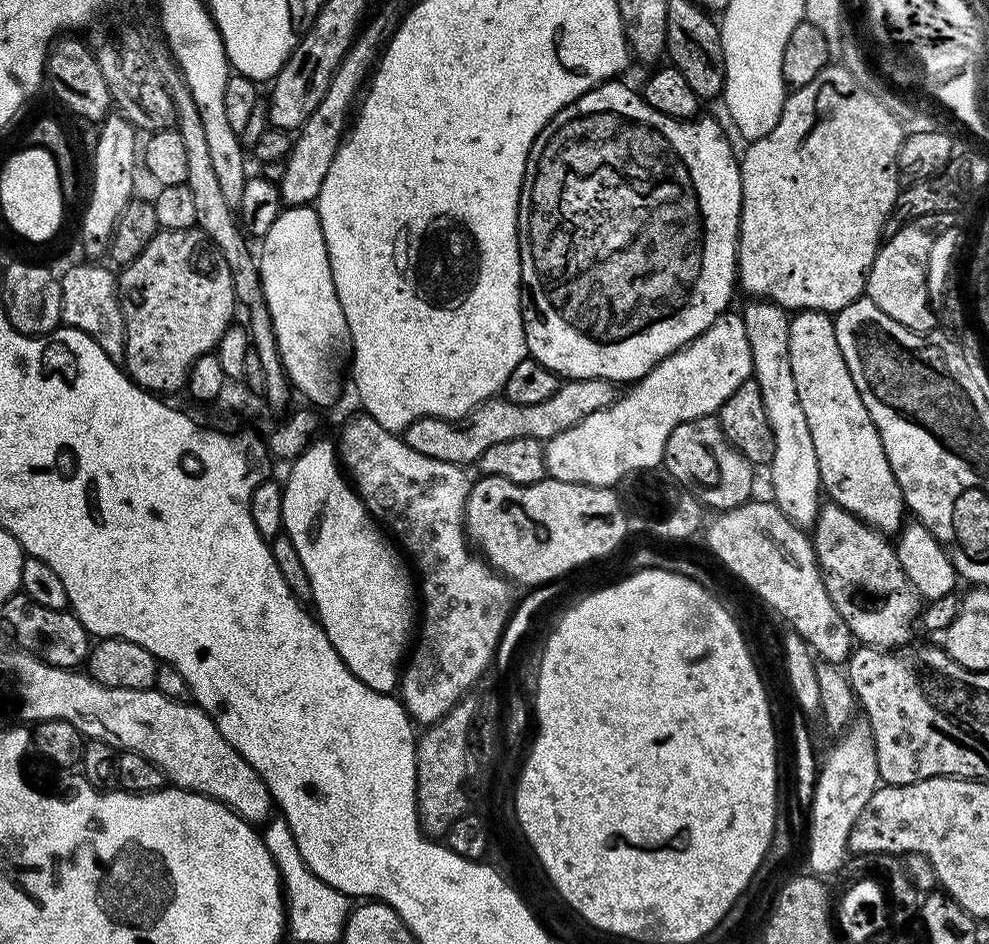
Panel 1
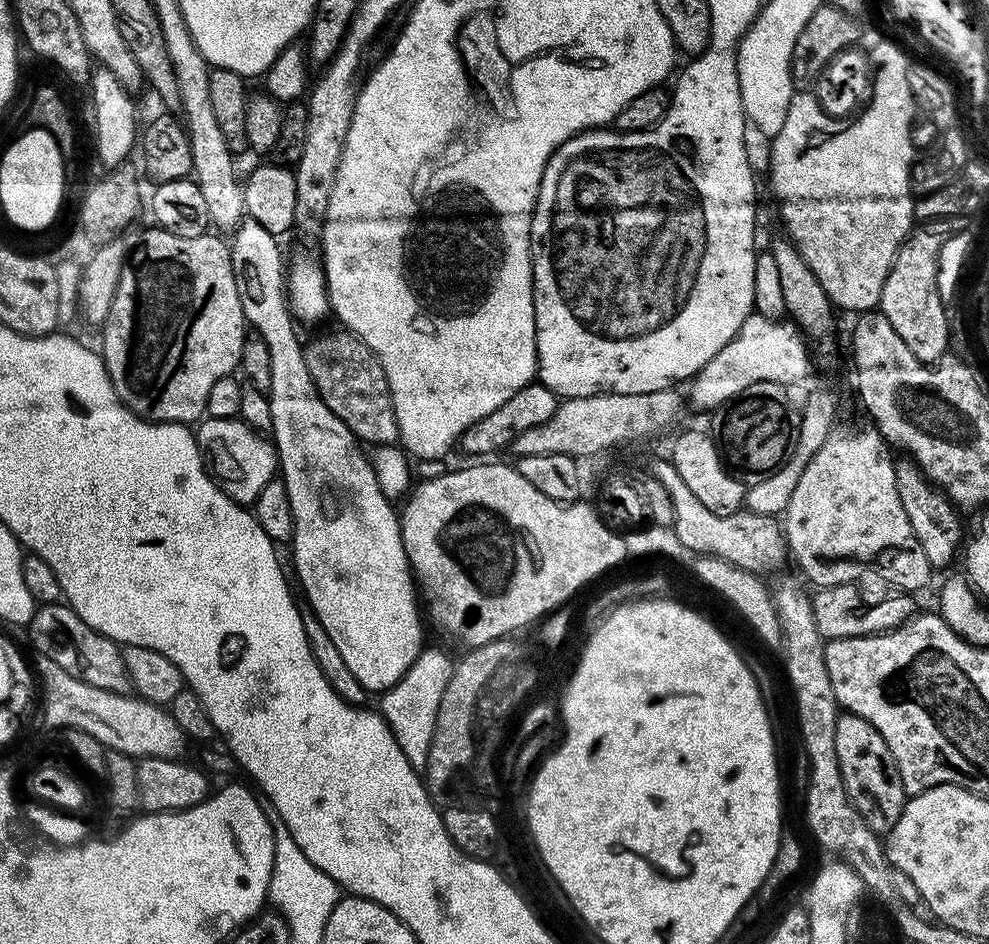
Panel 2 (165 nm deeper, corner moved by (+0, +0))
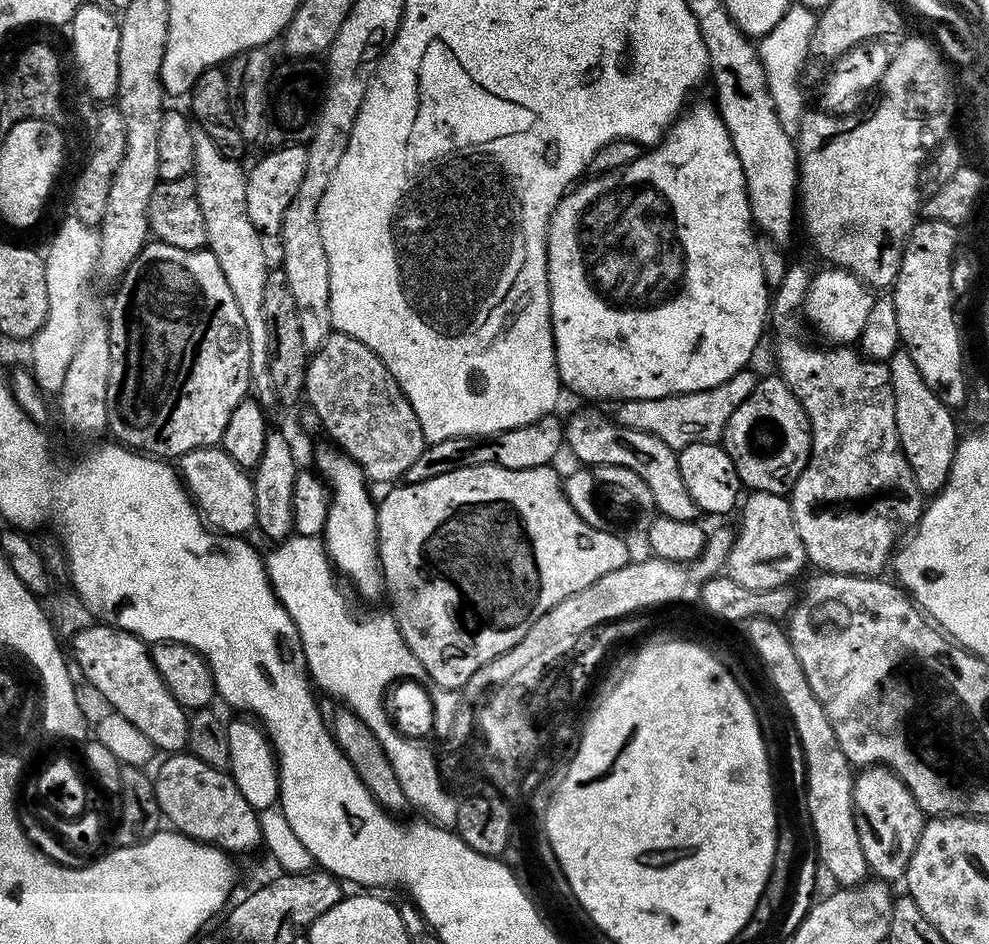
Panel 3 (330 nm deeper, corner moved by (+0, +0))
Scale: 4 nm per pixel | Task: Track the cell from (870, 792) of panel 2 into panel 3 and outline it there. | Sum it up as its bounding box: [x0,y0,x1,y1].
[852,766,926,882]

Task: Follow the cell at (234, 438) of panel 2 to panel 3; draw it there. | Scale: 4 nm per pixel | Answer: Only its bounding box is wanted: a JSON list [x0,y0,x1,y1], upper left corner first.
[178,448,257,537]

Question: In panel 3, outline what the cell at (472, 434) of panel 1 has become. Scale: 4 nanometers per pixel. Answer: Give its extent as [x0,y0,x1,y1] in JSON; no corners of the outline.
[615,370,757,449]

